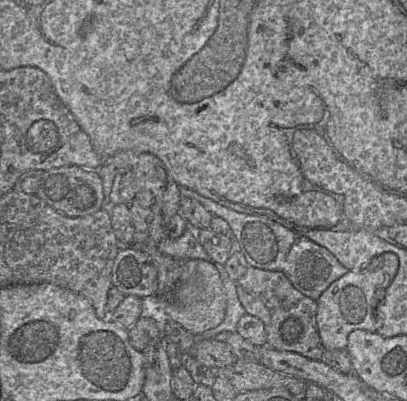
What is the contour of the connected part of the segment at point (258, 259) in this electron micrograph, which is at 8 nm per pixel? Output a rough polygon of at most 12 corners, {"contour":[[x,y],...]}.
{"contour":[[183,186],[229,224],[250,266],[282,272],[315,301],[349,271],[327,249],[270,218]]}

